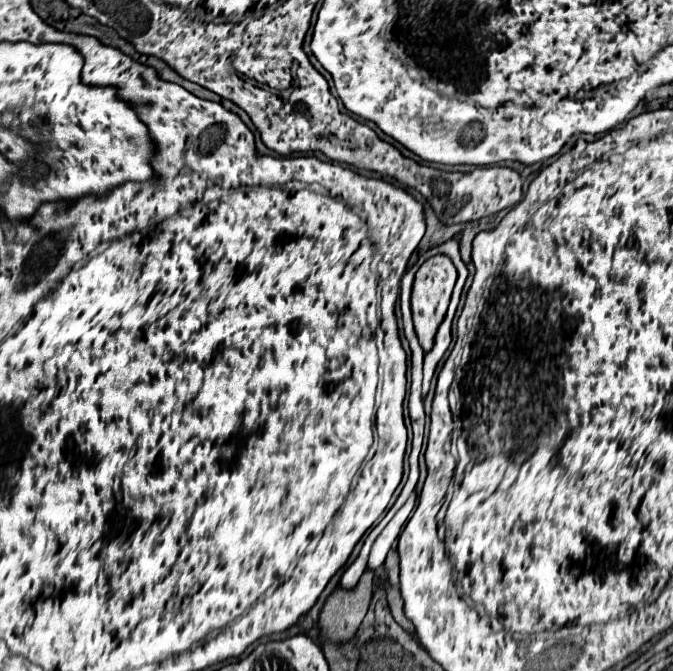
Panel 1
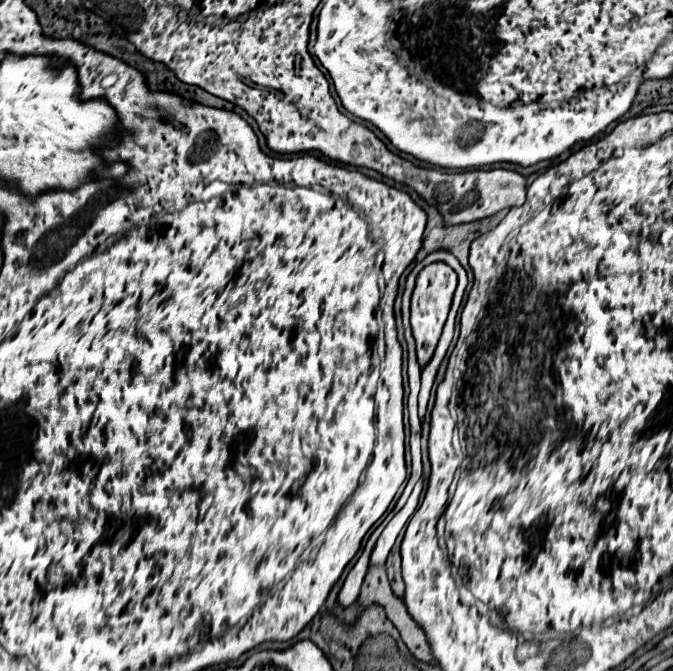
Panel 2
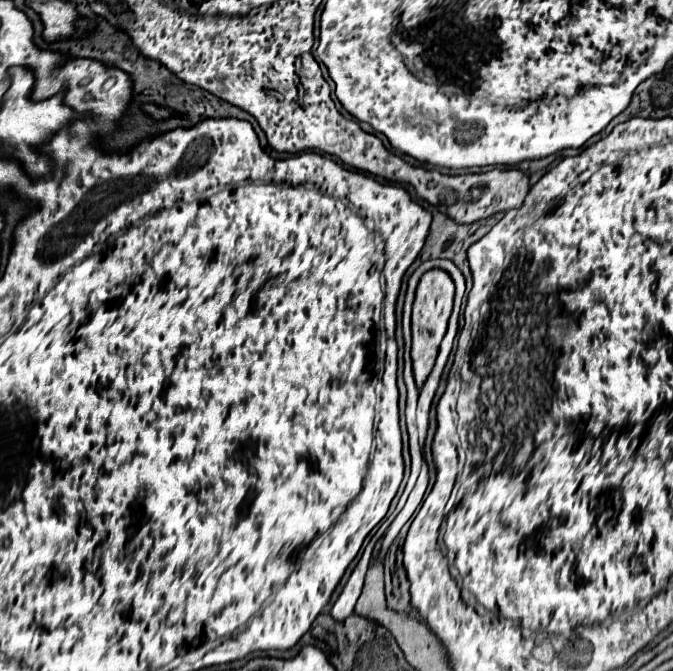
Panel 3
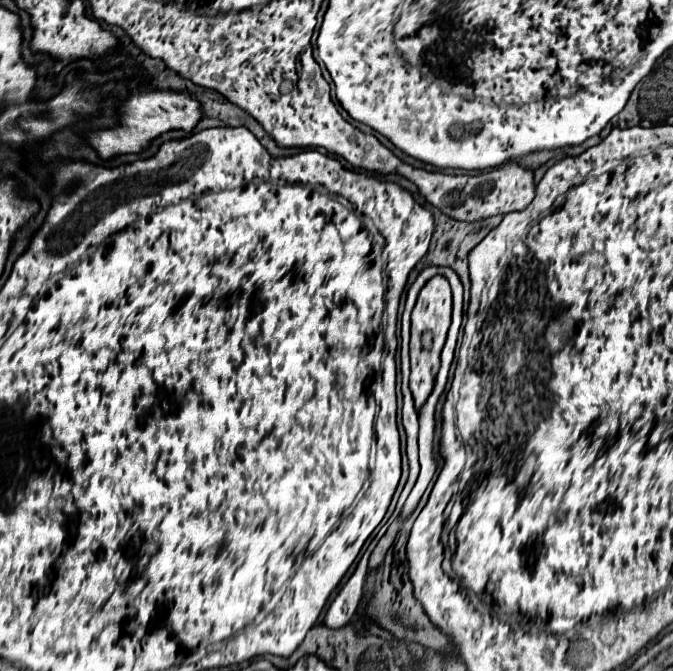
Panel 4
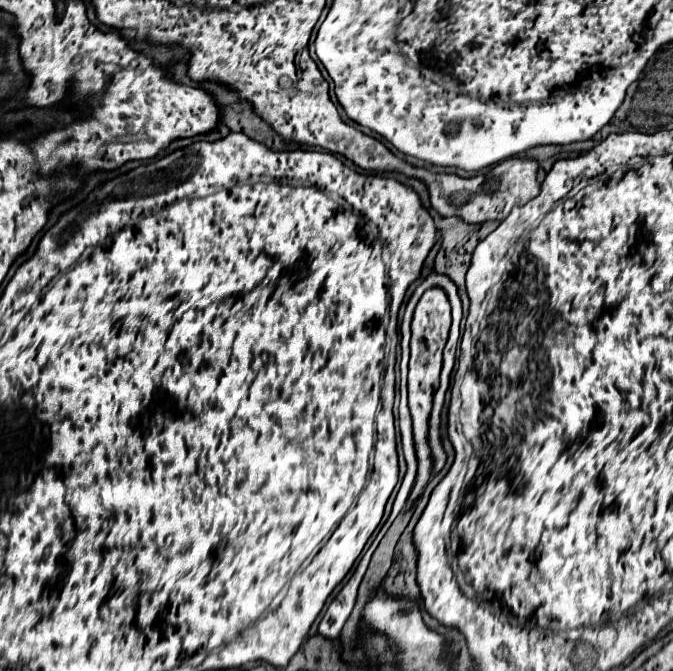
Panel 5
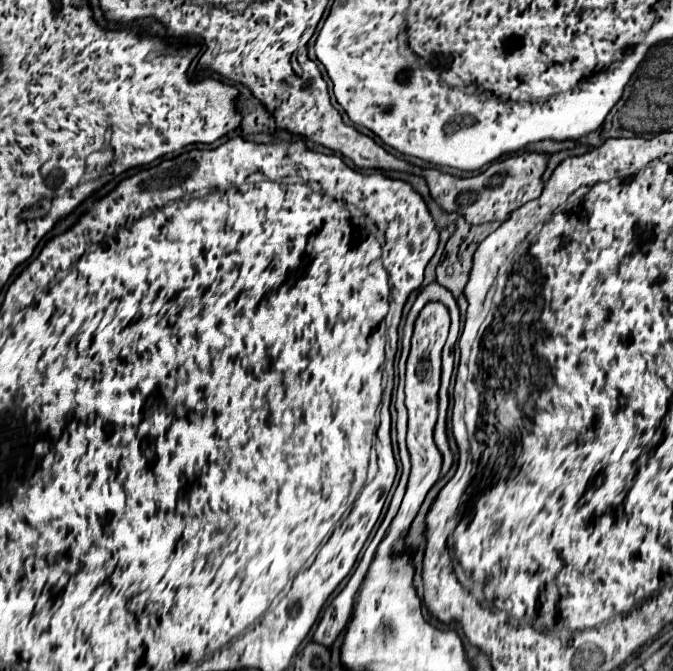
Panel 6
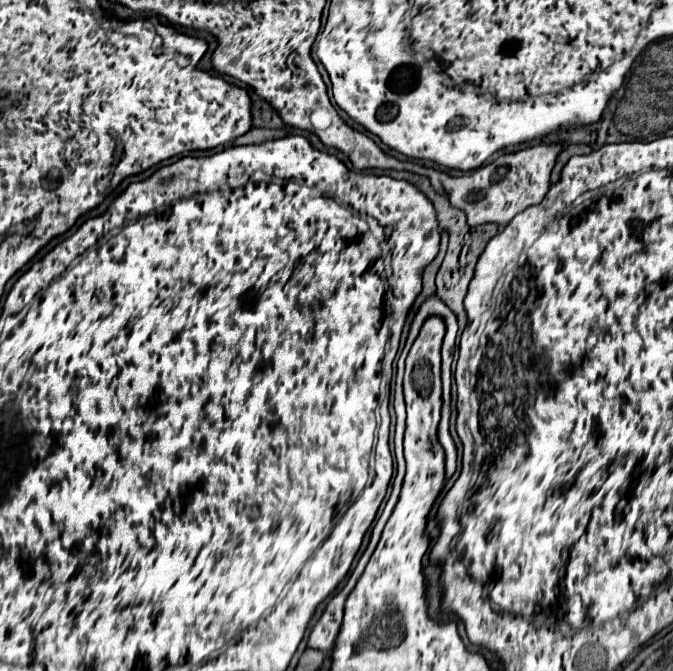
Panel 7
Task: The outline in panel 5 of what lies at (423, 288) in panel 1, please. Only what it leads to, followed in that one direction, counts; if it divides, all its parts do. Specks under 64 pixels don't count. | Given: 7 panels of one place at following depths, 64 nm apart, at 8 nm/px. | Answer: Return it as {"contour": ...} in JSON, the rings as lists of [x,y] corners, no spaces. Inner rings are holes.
{"contour":[[[440,288],[428,290],[420,304],[416,306],[414,320],[411,323],[410,340],[410,360],[408,372],[408,408],[412,416],[412,438],[414,438],[414,448],[416,448],[416,458],[418,458],[418,472],[414,486],[408,496],[408,504],[404,510],[410,510],[412,504],[422,496],[428,480],[432,478],[432,450],[428,444],[428,420],[432,412],[432,398],[438,388],[438,378],[440,378],[440,368],[442,368],[442,350],[448,340],[448,328],[450,328],[450,302],[446,294]]]}

